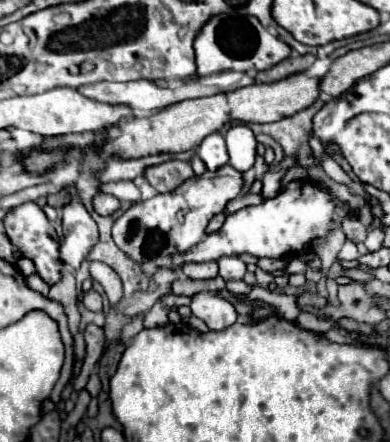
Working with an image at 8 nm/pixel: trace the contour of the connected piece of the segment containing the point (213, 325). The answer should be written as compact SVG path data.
M210 291L196 293L192 297L190 309L196 317L200 317L208 325L208 329L220 331L236 321L234 305L228 299L224 299L220 293L210 293Z

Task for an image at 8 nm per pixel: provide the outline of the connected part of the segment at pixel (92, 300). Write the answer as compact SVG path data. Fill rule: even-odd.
M90 289L84 297L82 297L84 305L90 309L90 311L102 311L102 297L96 289Z

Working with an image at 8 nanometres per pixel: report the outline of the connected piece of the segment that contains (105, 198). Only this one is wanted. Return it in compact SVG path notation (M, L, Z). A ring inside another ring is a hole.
M98 193L98 195L94 195L92 203L94 203L94 211L96 211L98 215L112 215L112 213L116 213L118 207L120 207L120 201L118 201L114 195L108 195L108 193Z

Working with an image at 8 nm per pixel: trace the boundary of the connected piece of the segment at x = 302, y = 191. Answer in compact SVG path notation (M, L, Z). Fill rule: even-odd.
M292 181L288 187L282 187L276 199L266 199L262 205L252 205L240 209L226 217L220 231L206 235L198 245L184 253L172 255L172 265L180 267L184 263L202 263L214 261L222 255L242 255L250 253L256 257L286 257L290 253L298 255L306 251L312 239L326 235L330 229L340 227L346 207L332 199L324 187L304 181Z

